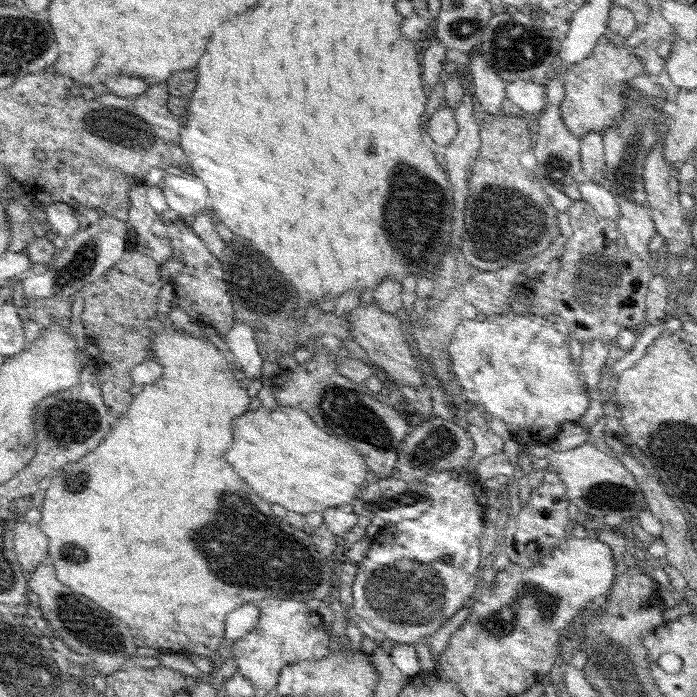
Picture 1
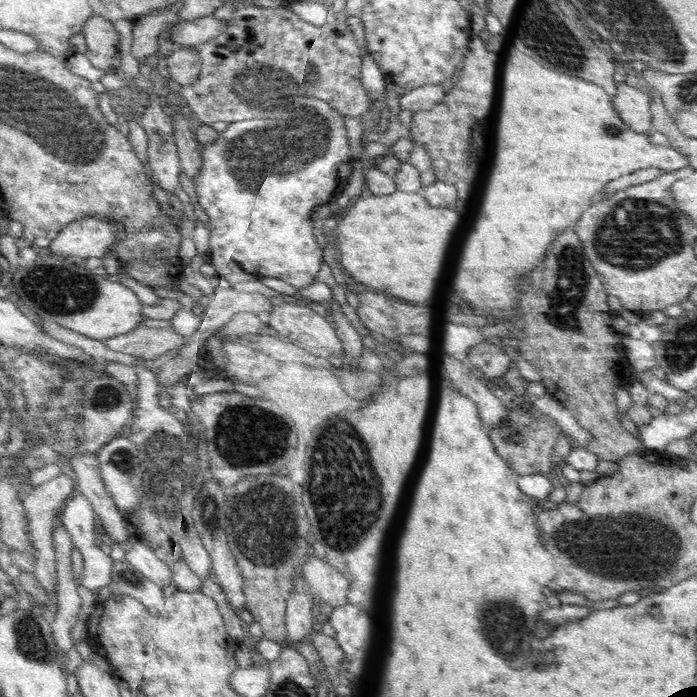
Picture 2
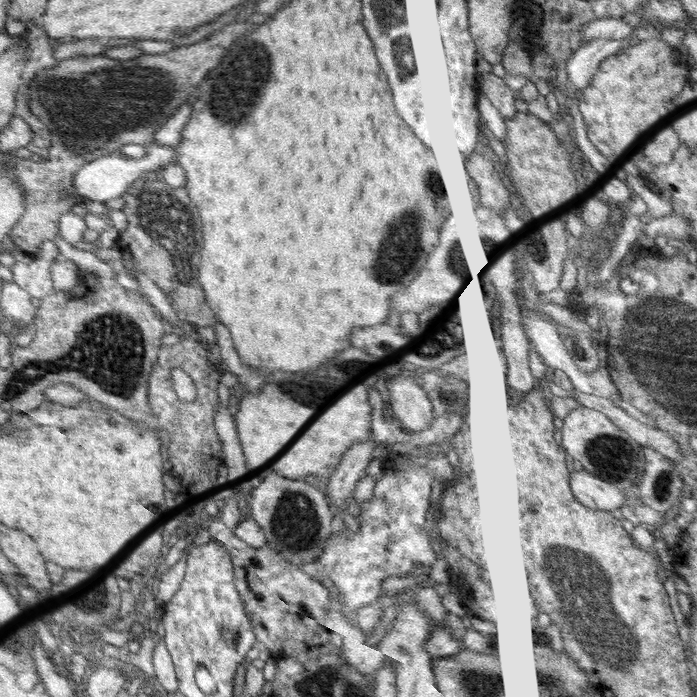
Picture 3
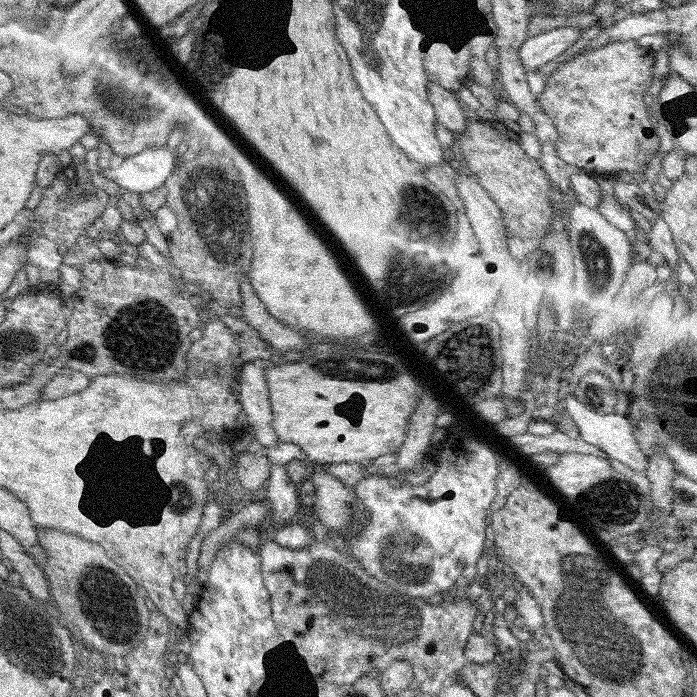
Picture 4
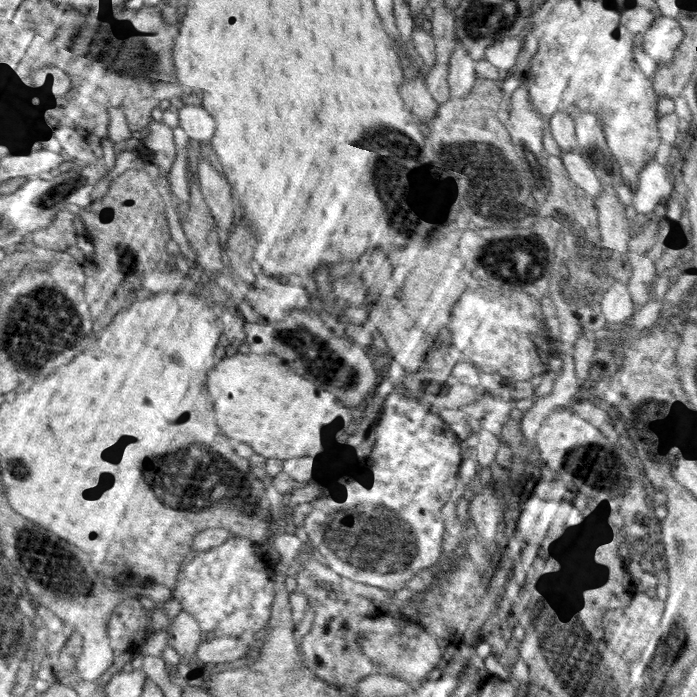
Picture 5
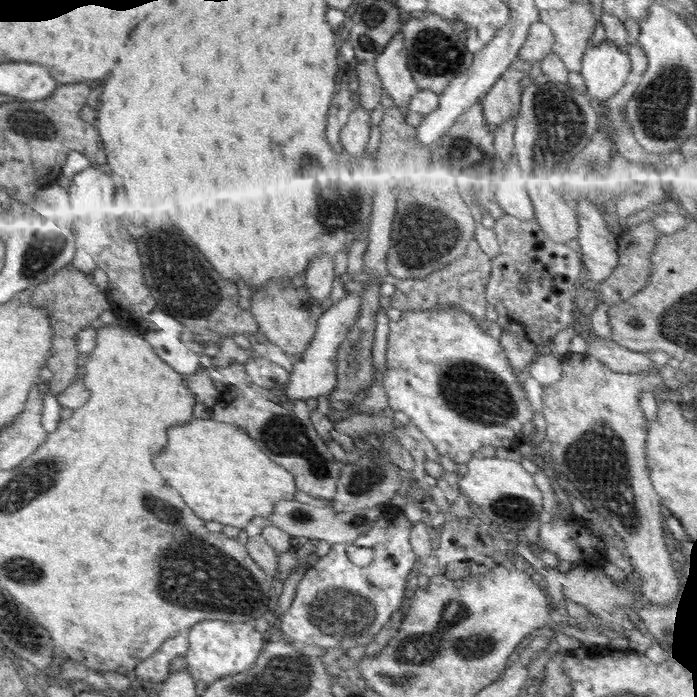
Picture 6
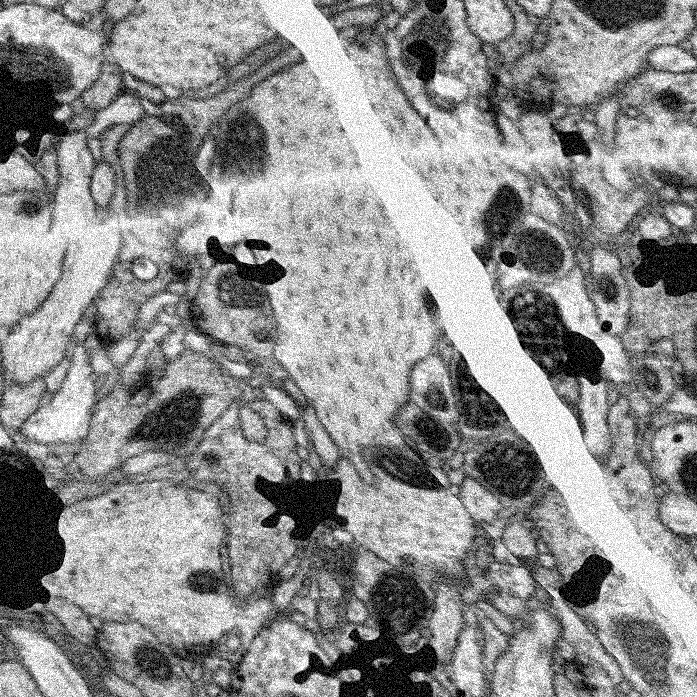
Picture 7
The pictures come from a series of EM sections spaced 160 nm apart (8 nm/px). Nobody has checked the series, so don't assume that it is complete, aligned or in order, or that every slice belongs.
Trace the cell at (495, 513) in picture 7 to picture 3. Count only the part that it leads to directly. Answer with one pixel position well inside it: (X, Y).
(409, 402)

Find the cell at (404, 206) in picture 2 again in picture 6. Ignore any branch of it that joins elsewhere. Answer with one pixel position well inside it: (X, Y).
(223, 474)

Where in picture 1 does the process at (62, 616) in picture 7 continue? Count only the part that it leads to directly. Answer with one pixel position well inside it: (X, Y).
(32, 545)

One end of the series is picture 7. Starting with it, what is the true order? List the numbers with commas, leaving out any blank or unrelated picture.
7, 3, 4, 2, 5, 1, 6

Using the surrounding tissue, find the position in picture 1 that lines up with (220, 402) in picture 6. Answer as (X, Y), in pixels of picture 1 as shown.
(278, 386)

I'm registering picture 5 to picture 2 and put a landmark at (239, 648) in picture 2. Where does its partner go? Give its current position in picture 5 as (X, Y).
(525, 75)

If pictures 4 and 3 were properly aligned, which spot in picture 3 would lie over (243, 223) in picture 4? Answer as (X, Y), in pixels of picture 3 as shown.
(197, 233)

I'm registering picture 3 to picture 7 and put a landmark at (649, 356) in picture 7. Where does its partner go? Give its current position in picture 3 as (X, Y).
(575, 340)

